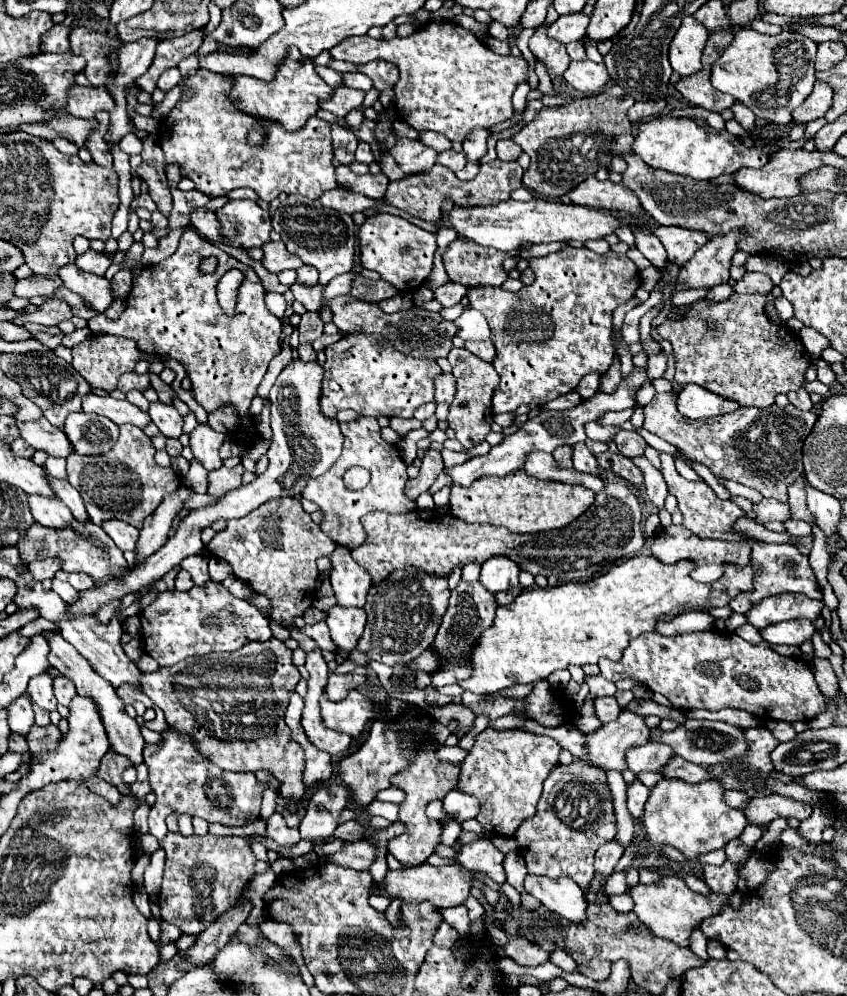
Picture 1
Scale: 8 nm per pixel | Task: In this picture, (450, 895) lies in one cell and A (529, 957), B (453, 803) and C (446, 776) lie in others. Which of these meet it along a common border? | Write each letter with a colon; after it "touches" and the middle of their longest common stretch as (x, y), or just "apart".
A: apart
B: apart
C: touches (416, 865)

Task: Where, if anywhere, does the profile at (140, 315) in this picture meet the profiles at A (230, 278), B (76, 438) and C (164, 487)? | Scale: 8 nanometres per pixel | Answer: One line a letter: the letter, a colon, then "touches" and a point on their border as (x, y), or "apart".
A: touches (236, 294)
B: apart
C: apart

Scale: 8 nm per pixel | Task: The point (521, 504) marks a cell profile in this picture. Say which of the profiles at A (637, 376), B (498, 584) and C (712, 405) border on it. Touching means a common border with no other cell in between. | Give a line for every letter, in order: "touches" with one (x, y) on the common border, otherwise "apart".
A: touches (485, 475)
B: apart
C: apart

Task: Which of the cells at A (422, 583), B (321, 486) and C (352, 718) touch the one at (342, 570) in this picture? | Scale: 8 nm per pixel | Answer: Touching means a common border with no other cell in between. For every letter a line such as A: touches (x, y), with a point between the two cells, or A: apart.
A: touches (366, 595)
B: touches (343, 546)
C: apart

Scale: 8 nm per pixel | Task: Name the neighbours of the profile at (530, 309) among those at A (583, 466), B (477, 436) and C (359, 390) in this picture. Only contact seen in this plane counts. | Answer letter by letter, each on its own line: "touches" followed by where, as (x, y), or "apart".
A: apart
B: touches (496, 388)
C: apart

